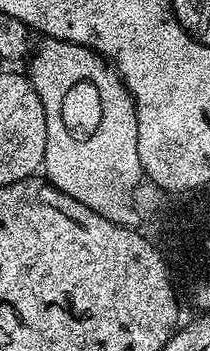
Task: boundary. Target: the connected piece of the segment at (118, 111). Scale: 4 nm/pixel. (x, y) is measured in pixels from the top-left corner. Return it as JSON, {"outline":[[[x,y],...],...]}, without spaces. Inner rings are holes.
{"outline":[[[45,38],[40,41],[37,53],[35,51],[28,57],[29,70],[27,77],[33,84],[35,93],[43,104],[43,111],[46,115],[46,152],[43,165],[44,179],[54,184],[63,194],[75,198],[75,202],[83,202],[95,214],[107,218],[116,224],[133,226],[138,223],[136,212],[132,206],[132,191],[136,183],[142,180],[143,173],[139,162],[139,126],[135,114],[135,102],[133,96],[121,83],[116,71],[111,67],[105,57],[94,52],[92,48],[84,48],[78,44],[72,44],[66,40],[54,40]],[[77,82],[89,82],[99,90],[102,99],[102,122],[93,136],[80,140],[73,137],[63,124],[62,105],[67,90]]]}

